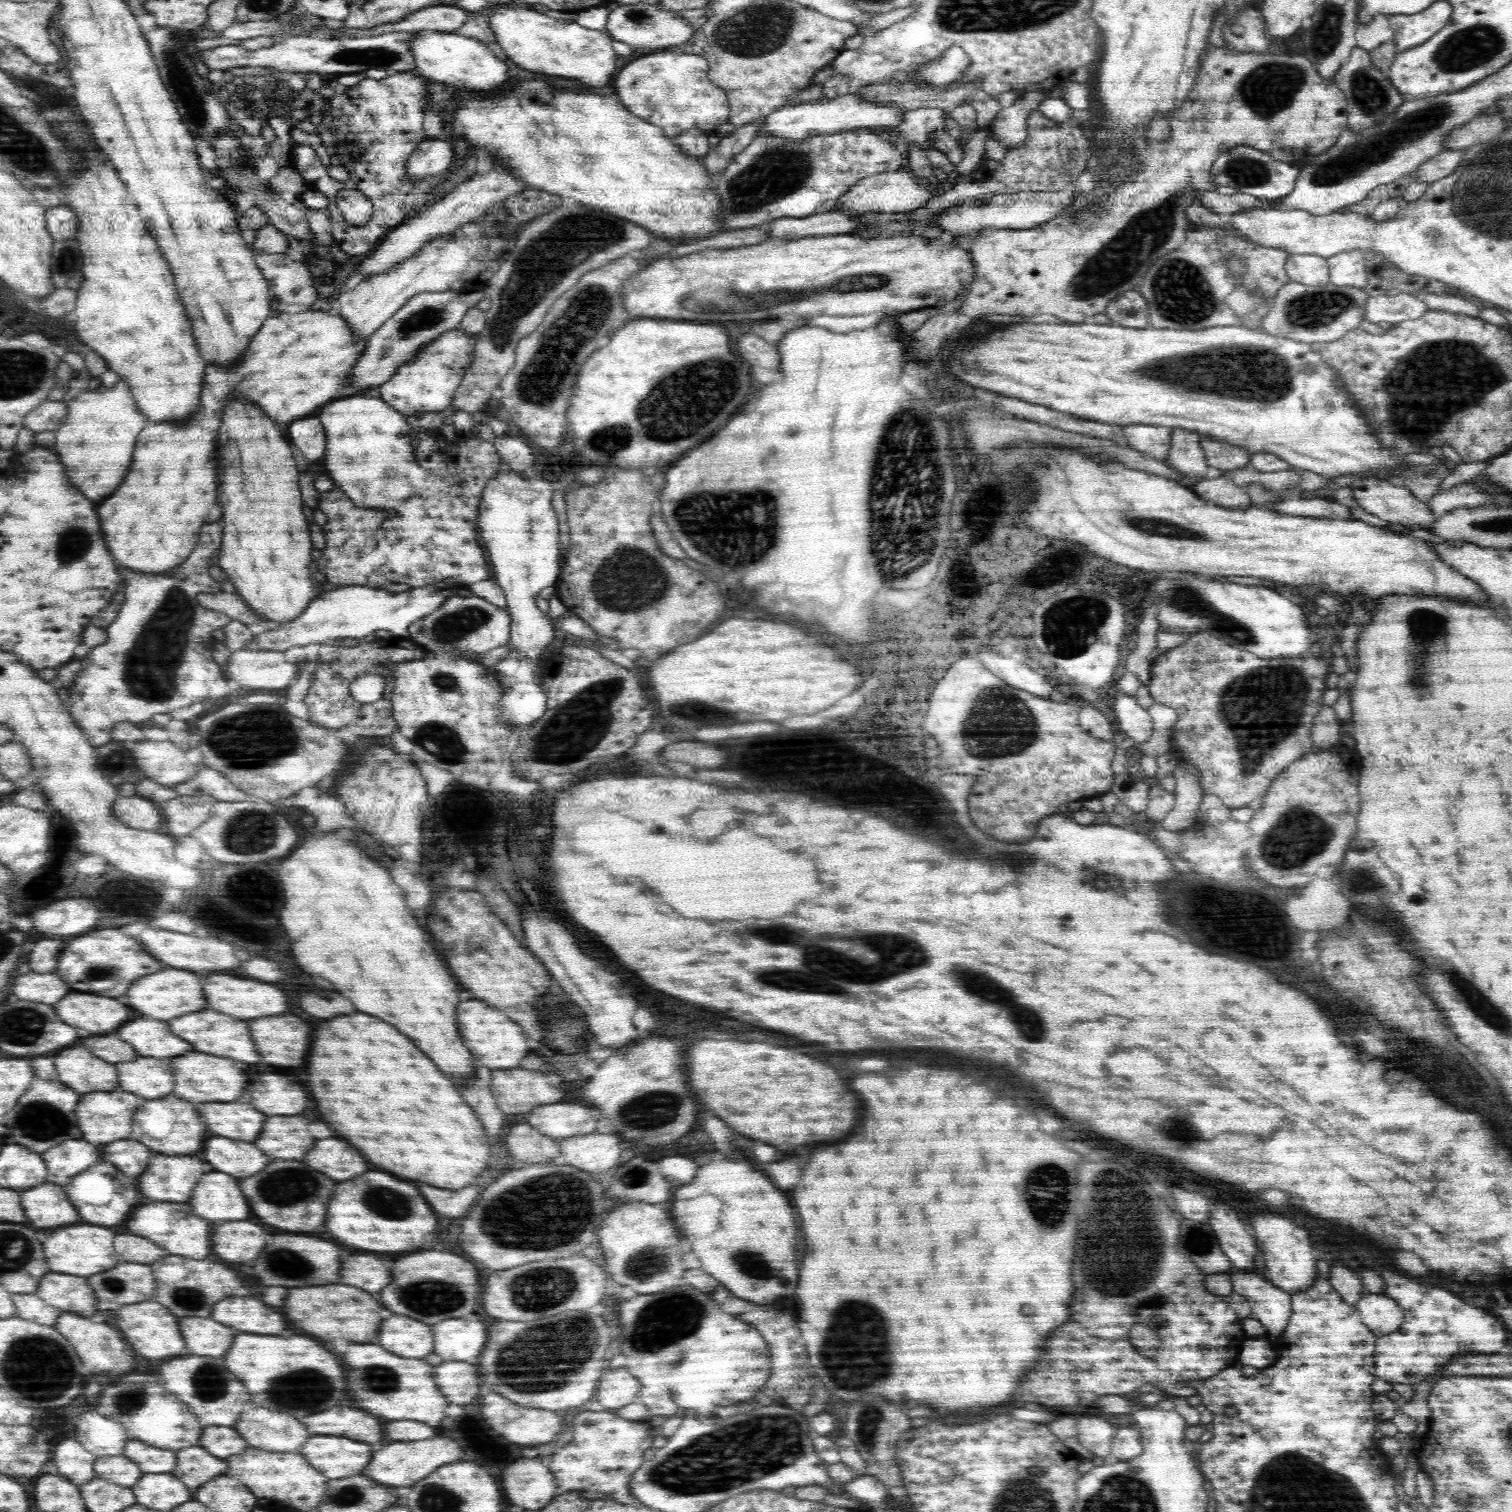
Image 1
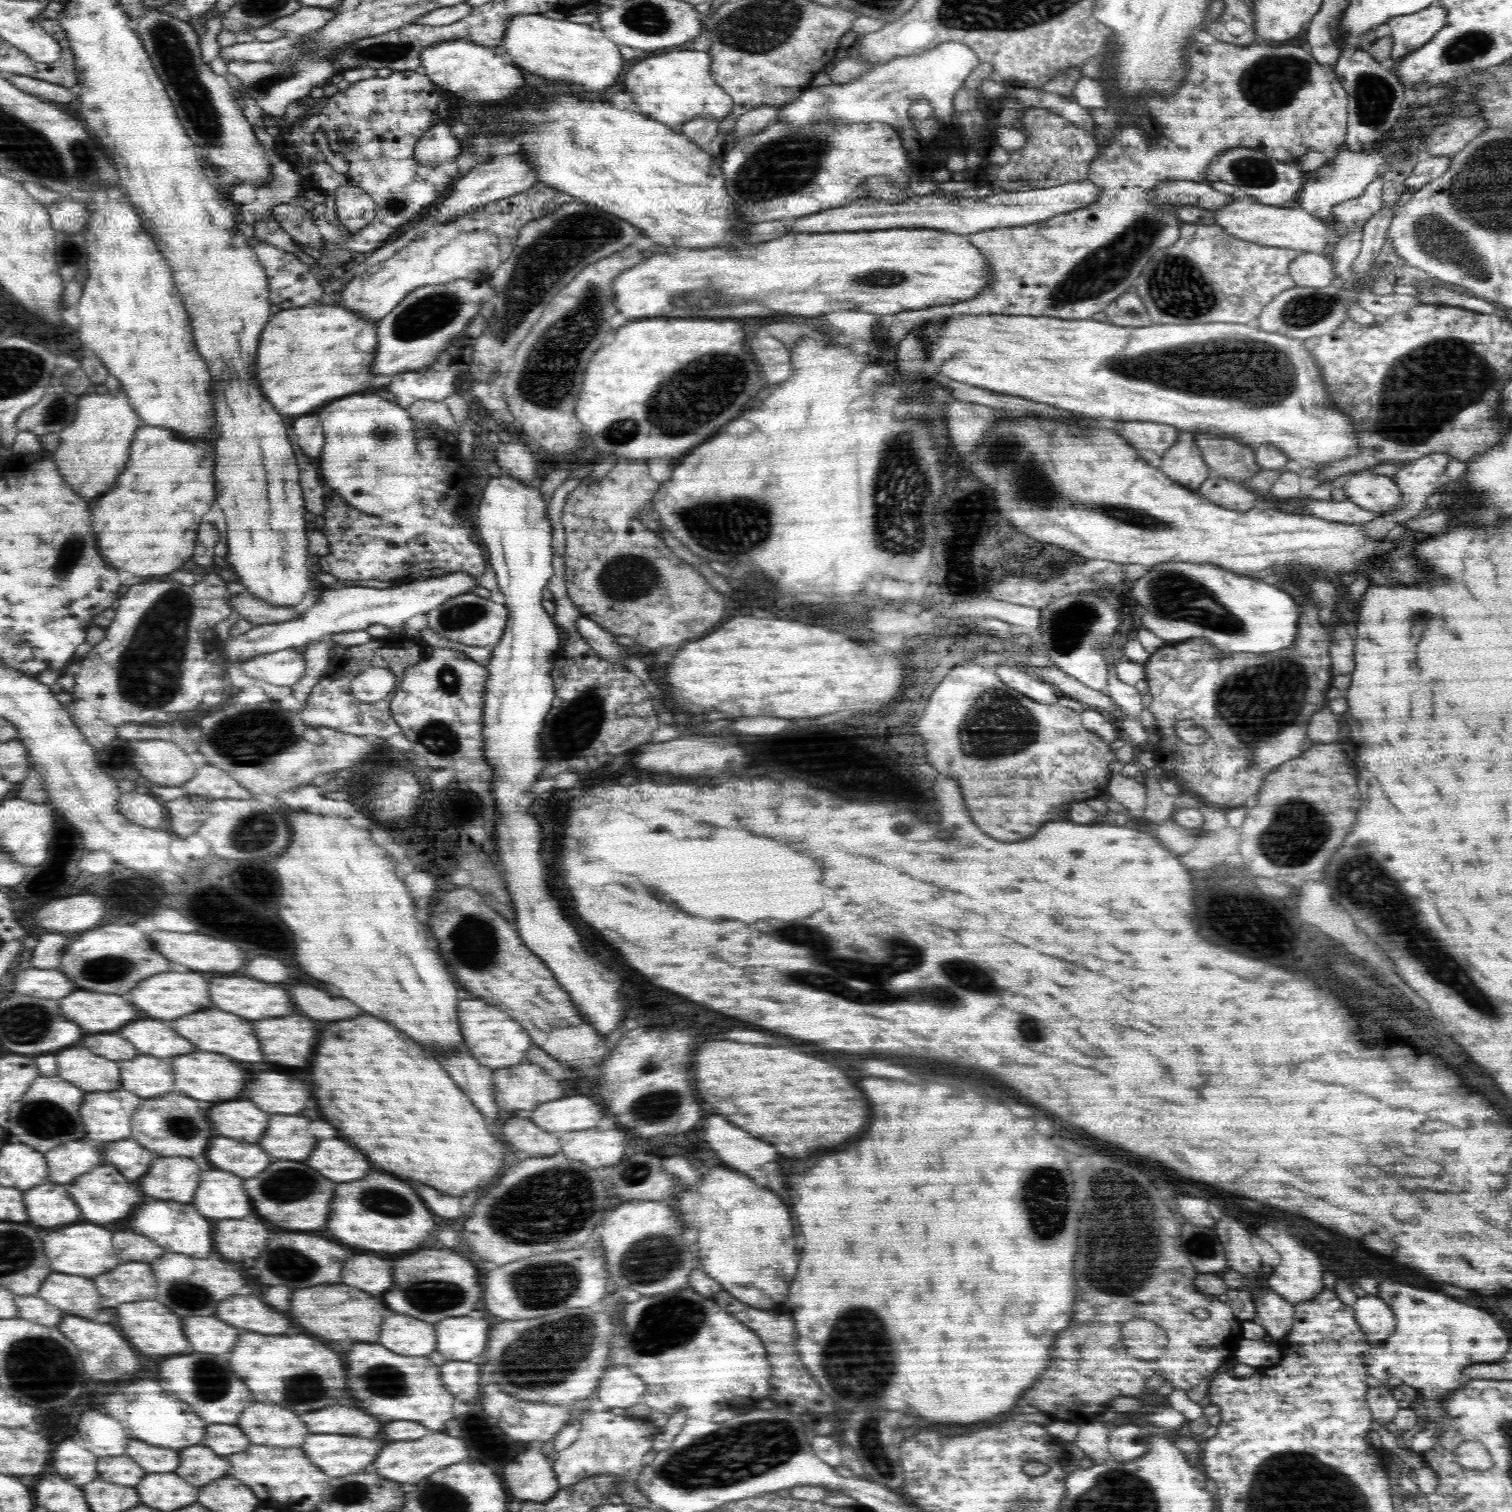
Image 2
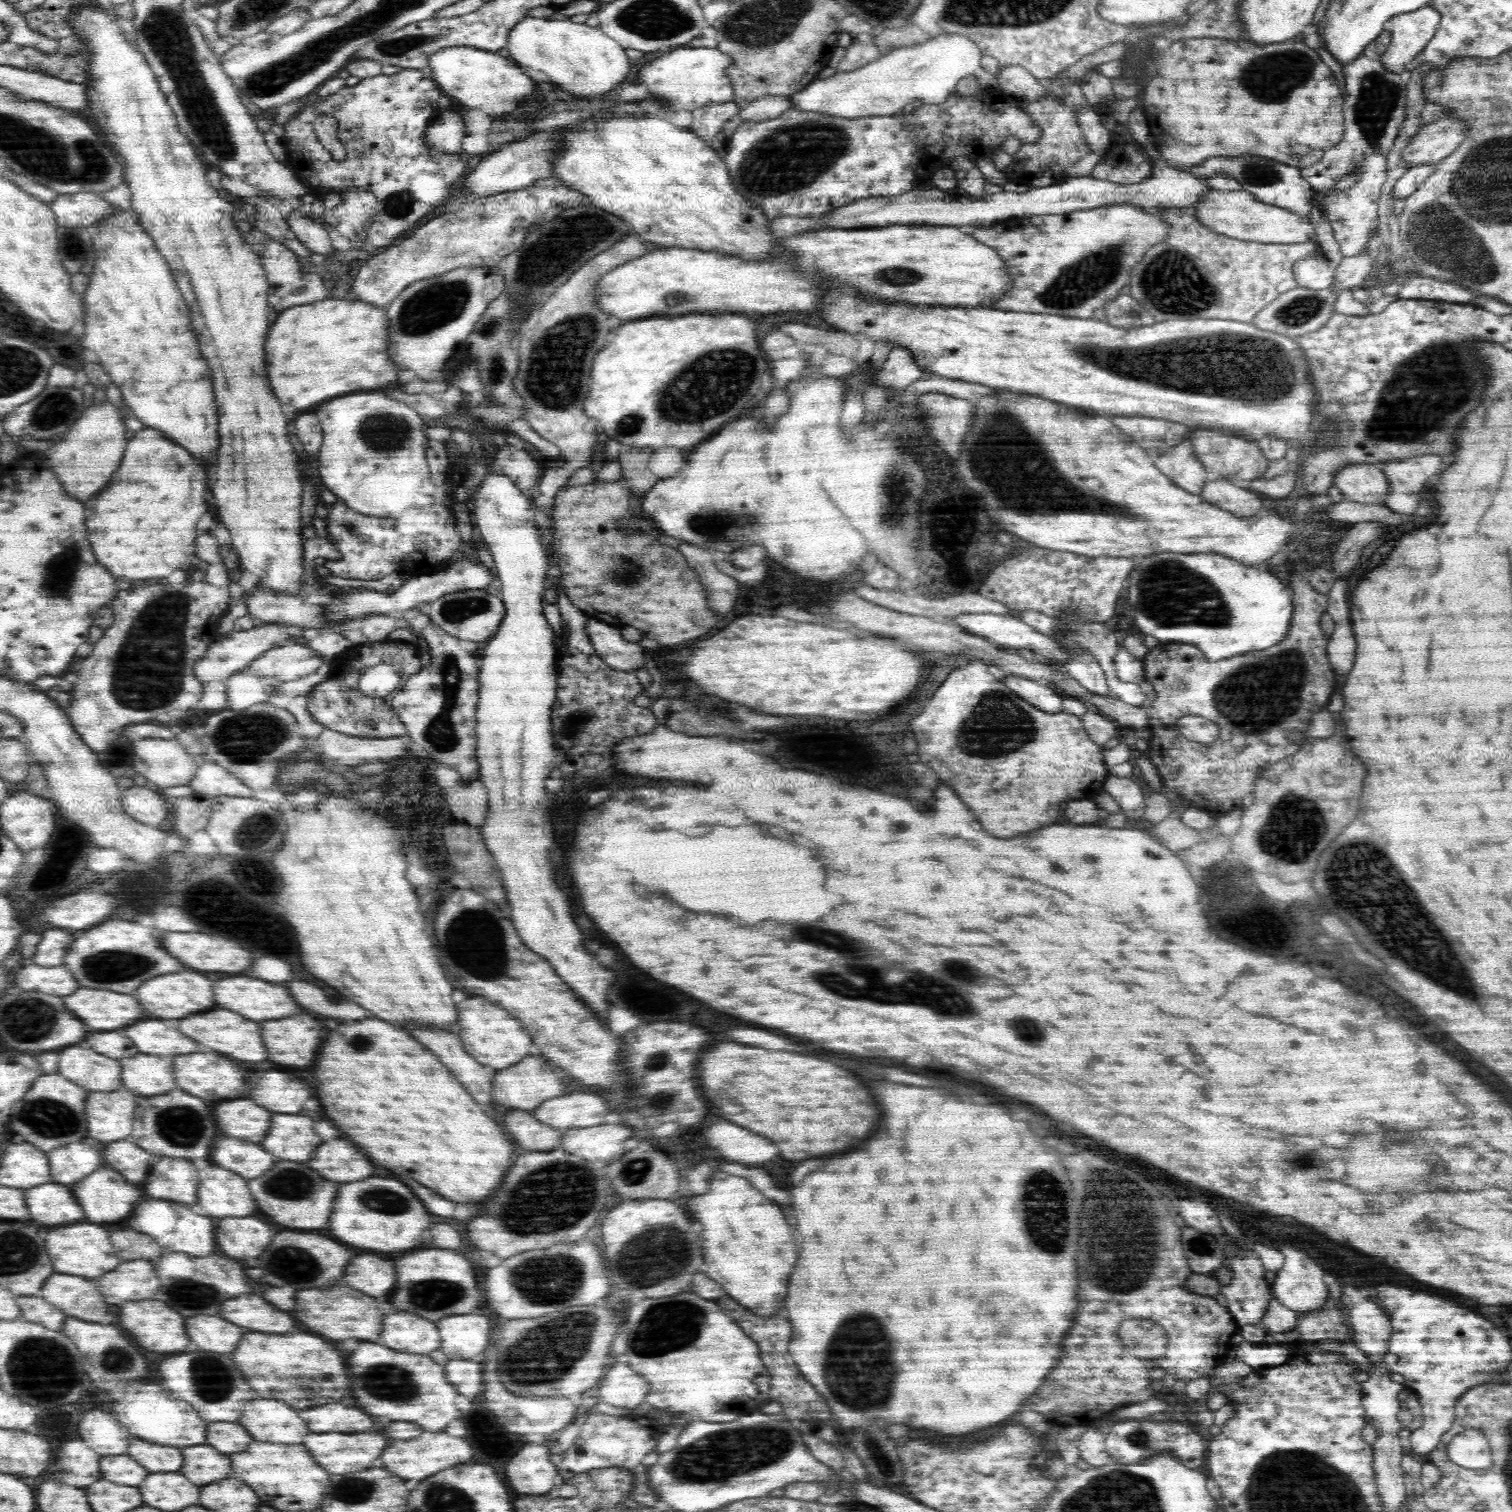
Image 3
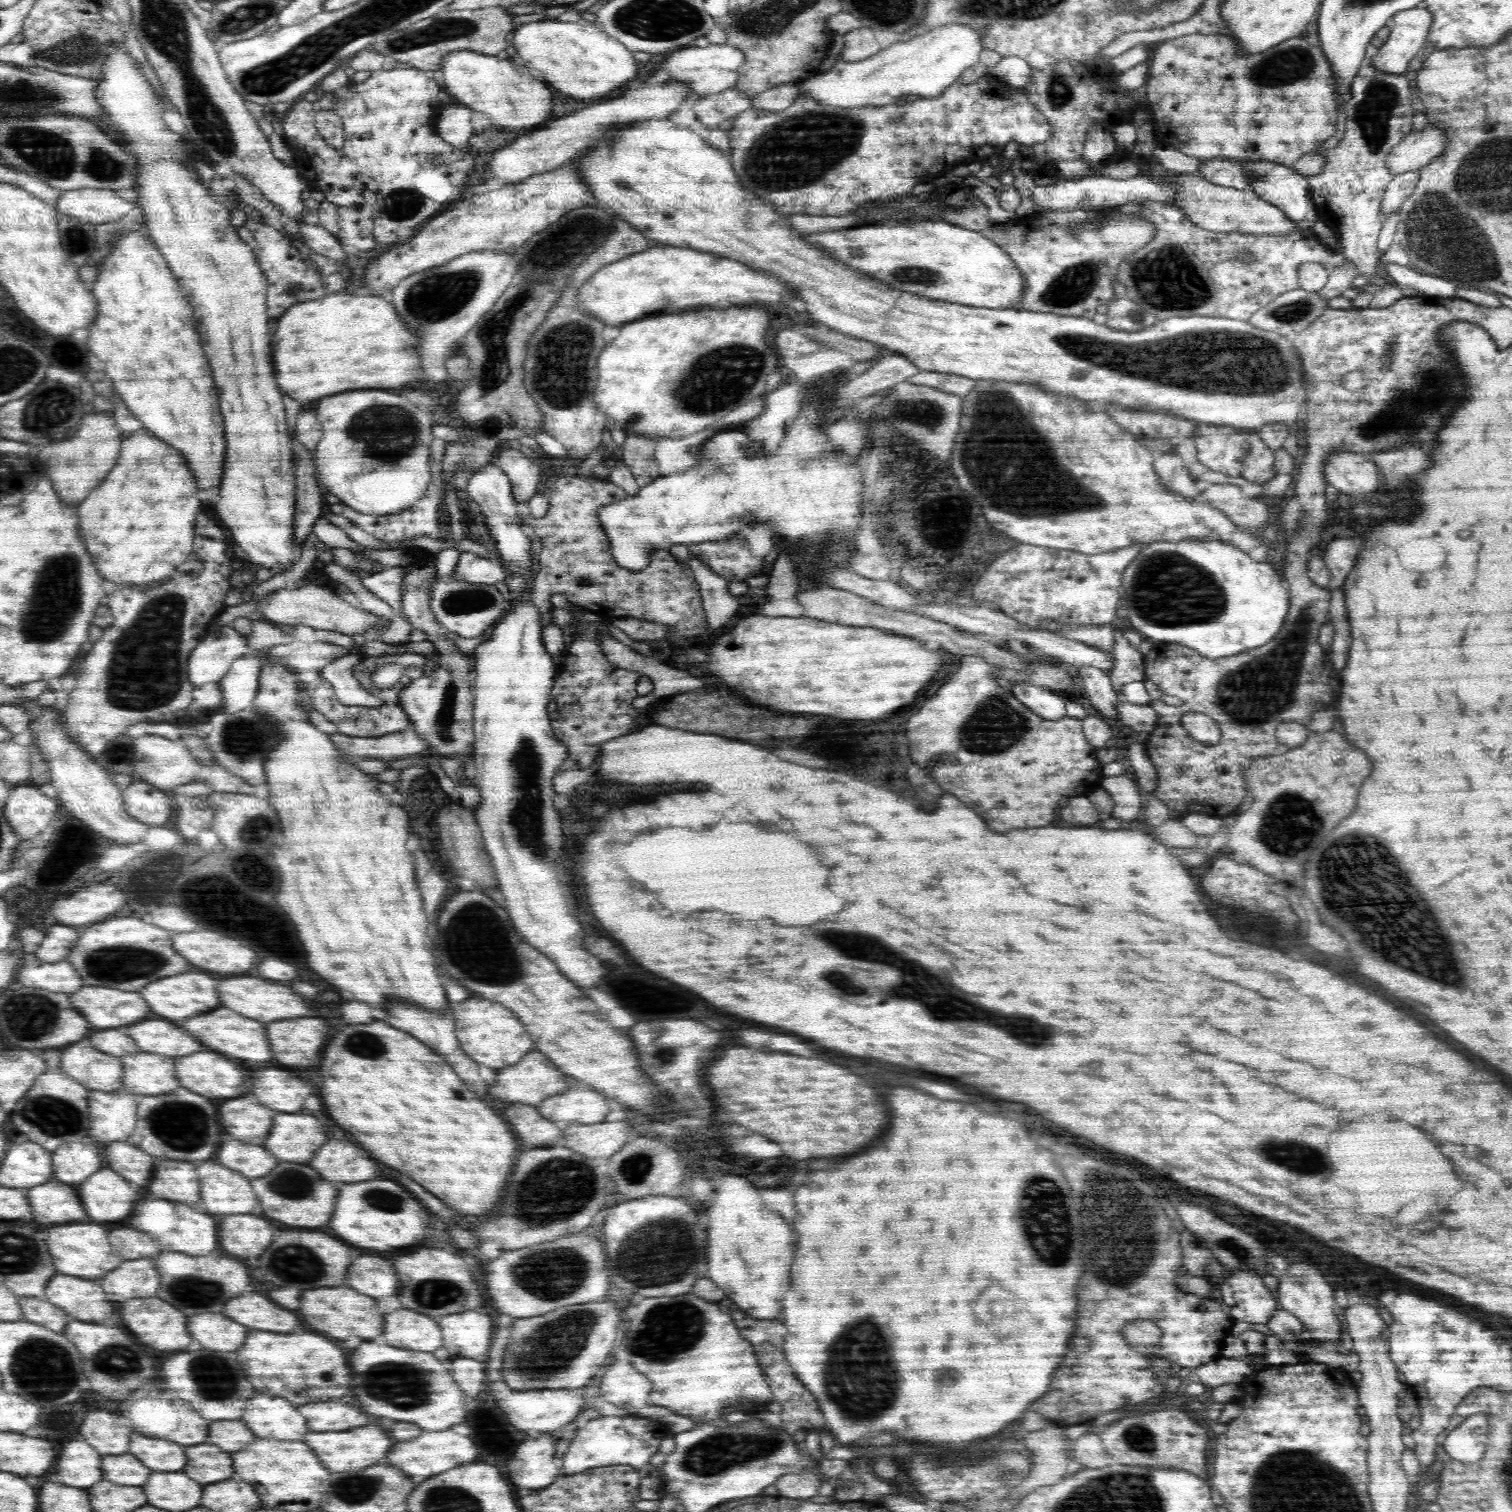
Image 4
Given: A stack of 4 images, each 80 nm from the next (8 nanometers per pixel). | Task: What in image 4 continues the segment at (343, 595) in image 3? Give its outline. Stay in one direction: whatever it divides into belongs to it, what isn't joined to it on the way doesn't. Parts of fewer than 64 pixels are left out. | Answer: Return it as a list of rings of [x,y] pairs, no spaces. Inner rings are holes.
[[[461,552],[456,566],[456,577],[466,579],[467,582],[491,583],[506,580],[508,569],[496,558],[480,557],[472,552]]]

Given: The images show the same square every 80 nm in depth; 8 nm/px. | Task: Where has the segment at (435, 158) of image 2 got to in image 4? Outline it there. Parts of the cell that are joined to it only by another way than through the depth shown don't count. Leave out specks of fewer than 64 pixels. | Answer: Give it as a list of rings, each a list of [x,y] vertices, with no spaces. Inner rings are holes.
[[[452,102],[448,108],[443,107],[436,121],[436,131],[440,137],[460,150],[469,149],[468,139],[474,136],[474,128],[470,122],[471,111],[463,104],[456,106]]]

